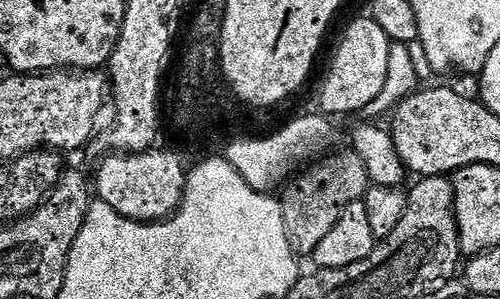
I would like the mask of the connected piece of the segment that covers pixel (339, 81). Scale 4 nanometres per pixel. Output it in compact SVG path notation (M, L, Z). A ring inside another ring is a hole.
M370 18L355 20L343 32L339 40L339 49L331 60L331 69L323 80L323 93L319 96L319 104L328 117L347 116L350 112L362 113L385 90L385 78L389 74L389 54L391 40Z

